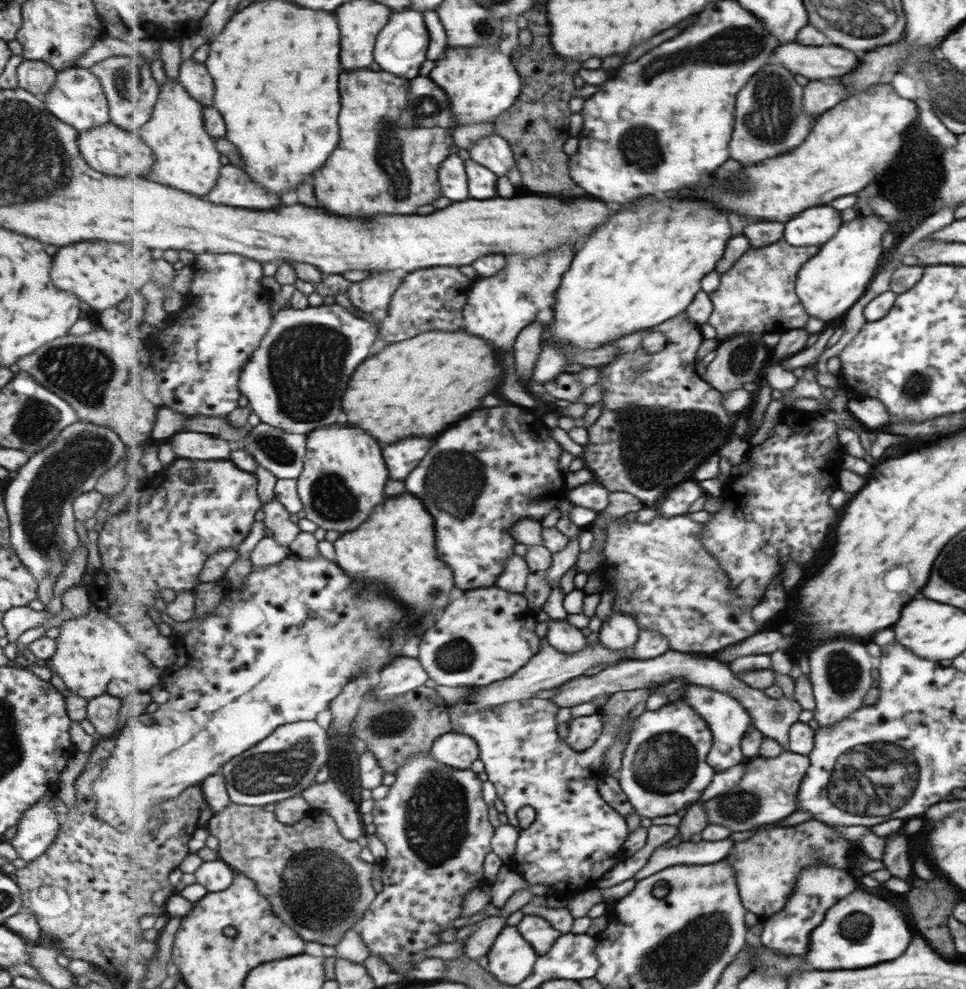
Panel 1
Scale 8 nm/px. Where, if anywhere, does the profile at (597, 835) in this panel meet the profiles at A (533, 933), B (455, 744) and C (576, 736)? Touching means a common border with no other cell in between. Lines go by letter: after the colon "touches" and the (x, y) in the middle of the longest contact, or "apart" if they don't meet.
A: apart
B: touches (473, 738)
C: touches (592, 746)

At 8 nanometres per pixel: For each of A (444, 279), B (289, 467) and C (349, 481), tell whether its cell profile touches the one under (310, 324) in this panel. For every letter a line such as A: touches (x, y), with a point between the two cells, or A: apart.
A: touches (377, 325)
B: touches (283, 429)
C: touches (325, 425)

